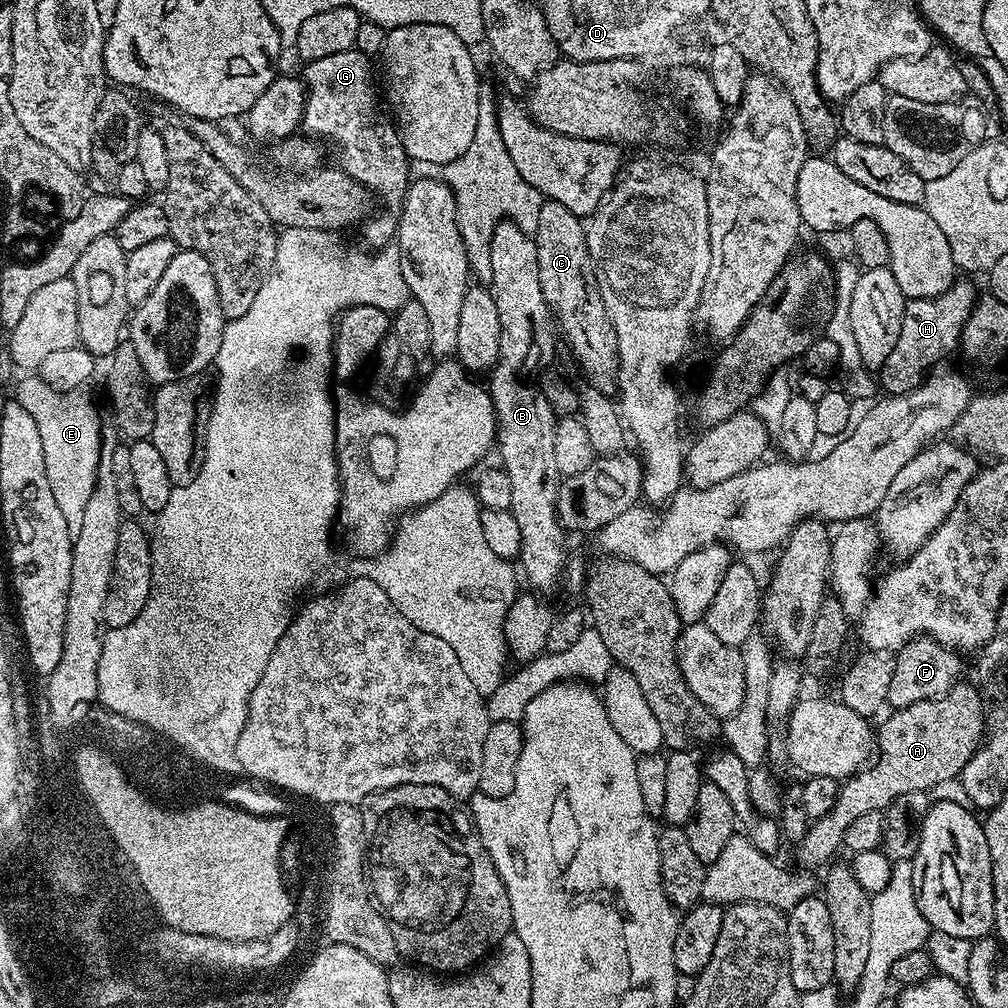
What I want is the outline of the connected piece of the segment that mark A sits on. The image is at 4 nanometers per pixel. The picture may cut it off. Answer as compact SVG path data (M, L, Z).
M964 683L953 684L952 689L937 700L914 702L914 706L889 711L889 716L881 722L880 730L878 726L878 731L875 733L874 759L840 784L840 792L836 795L831 810L822 818L811 821L806 834L798 842L800 860L804 863L801 865L805 869L816 870L819 864L827 865L833 859L831 856L836 851L841 851L847 827L862 814L883 812L890 806L890 802L894 802L894 798L902 794L910 794L910 790L928 792L942 782L959 777L966 762L970 762L973 754L980 749L986 735L986 709L984 710L984 704L980 701L980 692L974 685Z

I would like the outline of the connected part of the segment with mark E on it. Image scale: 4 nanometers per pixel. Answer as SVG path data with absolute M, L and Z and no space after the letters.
M28 374L24 381L17 383L14 388L15 403L21 404L30 418L38 424L38 434L42 434L42 450L46 458L46 478L50 478L50 490L54 490L54 502L58 502L58 510L62 510L62 518L66 518L66 526L73 538L78 535L82 527L82 516L85 513L86 502L95 488L96 471L99 466L100 430L102 418L96 413L96 408L80 396L79 391L59 392L40 379L39 375Z

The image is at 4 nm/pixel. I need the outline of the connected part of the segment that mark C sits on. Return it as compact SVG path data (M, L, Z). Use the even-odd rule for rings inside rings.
M545 199L538 214L538 226L534 233L538 250L538 282L542 282L542 294L548 303L555 323L572 351L578 367L591 387L611 397L617 391L616 371L620 369L614 326L606 314L606 302L598 290L598 278L590 262L590 250L586 246L586 228L581 217L575 216L562 202Z

